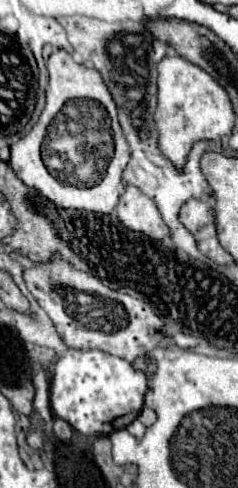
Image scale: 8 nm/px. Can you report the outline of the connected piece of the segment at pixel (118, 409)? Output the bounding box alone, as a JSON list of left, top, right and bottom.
[21,340,147,434]

